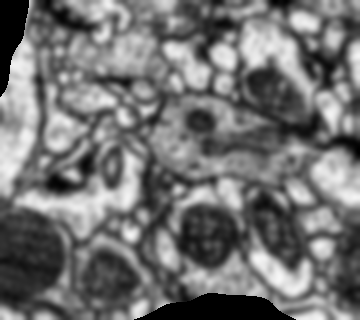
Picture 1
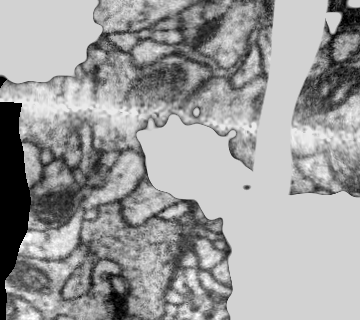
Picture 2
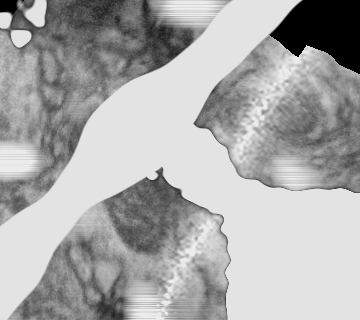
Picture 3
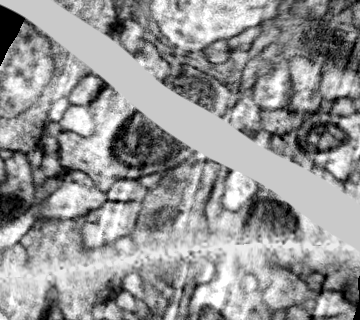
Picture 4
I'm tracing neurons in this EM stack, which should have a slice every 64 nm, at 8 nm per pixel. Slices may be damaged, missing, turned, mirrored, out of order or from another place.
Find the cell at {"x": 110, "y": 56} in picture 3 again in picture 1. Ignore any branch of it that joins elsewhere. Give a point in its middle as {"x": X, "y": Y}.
{"x": 302, "y": 195}

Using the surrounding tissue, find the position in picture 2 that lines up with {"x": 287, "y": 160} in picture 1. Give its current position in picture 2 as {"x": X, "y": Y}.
{"x": 210, "y": 94}

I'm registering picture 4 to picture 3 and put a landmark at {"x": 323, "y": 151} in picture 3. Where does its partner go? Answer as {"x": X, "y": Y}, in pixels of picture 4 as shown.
{"x": 264, "y": 279}

